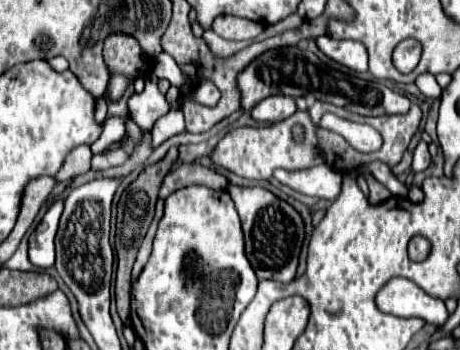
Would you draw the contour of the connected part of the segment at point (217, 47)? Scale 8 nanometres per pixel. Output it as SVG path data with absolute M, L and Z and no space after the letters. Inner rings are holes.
M207 30L205 34L203 34L203 40L207 42L207 46L211 48L211 52L215 54L215 56L219 56L219 58L223 58L223 56L233 56L235 52L239 52L239 50L243 50L245 46L249 46L253 40L249 40L249 42L235 42L235 40L225 40L225 38L221 38L221 36L217 36L213 30Z

